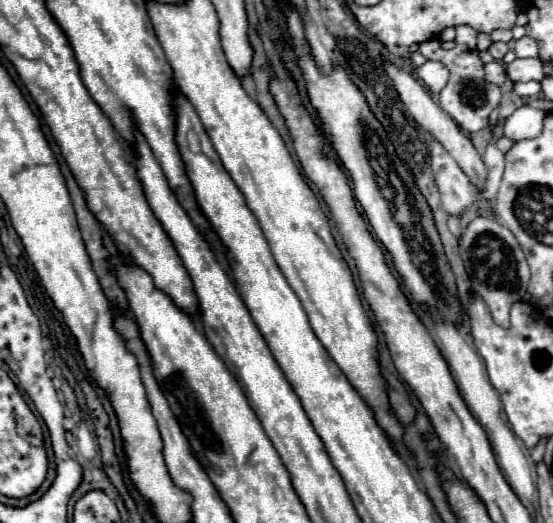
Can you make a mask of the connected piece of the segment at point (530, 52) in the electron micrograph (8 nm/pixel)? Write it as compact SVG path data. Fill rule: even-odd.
M523 36L521 40L517 40L517 44L515 44L515 54L519 56L519 58L535 58L537 56L537 42L533 40L533 38L529 38L529 36Z

